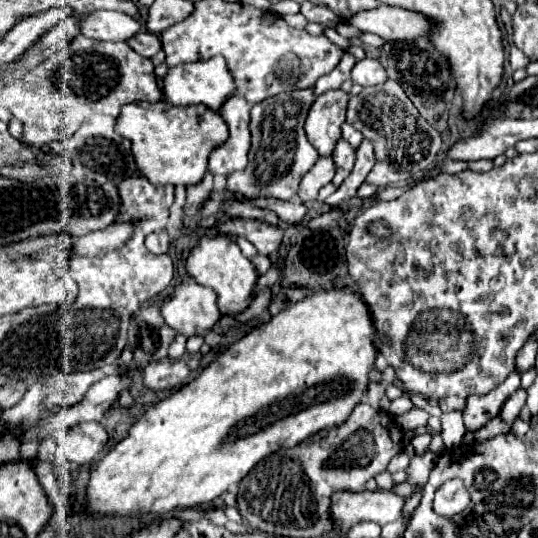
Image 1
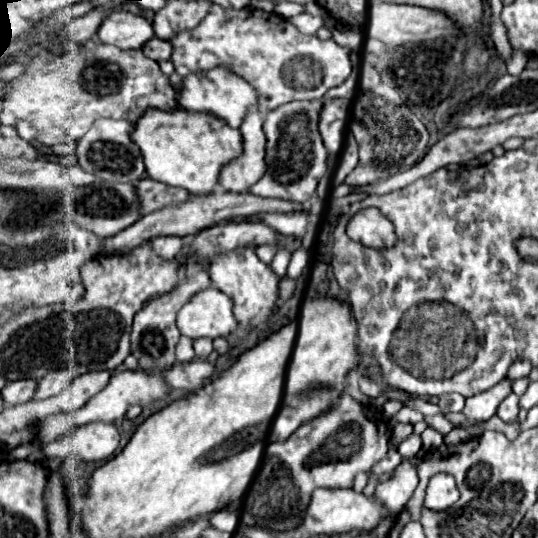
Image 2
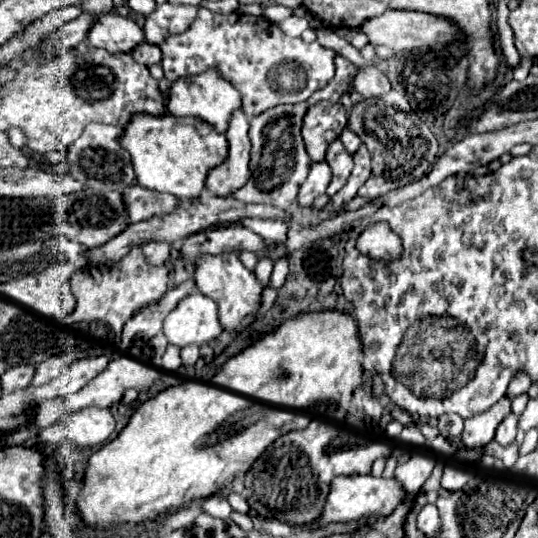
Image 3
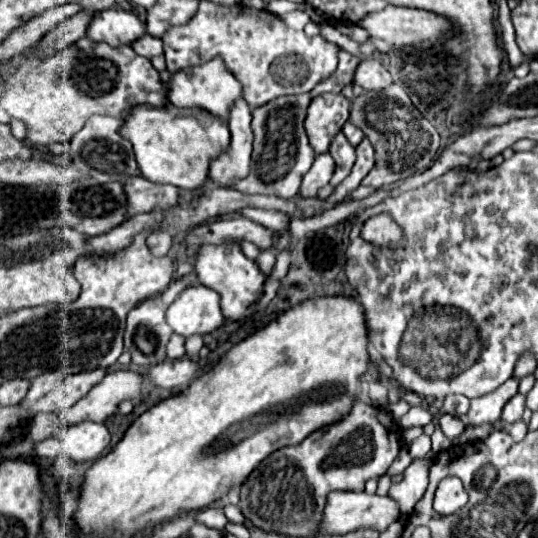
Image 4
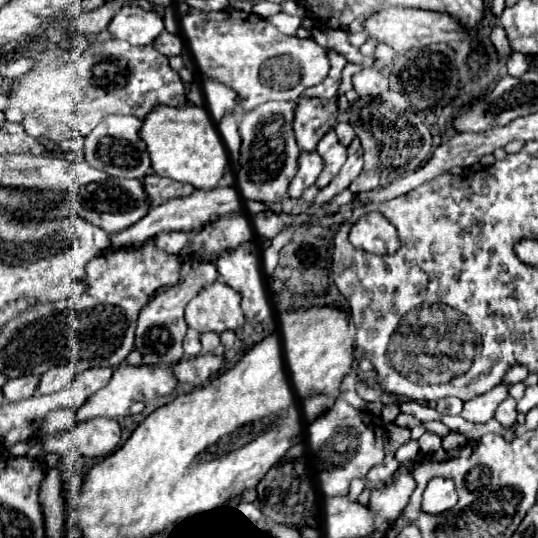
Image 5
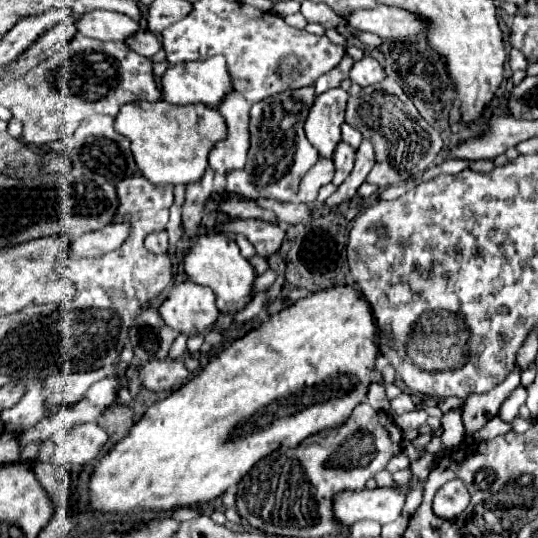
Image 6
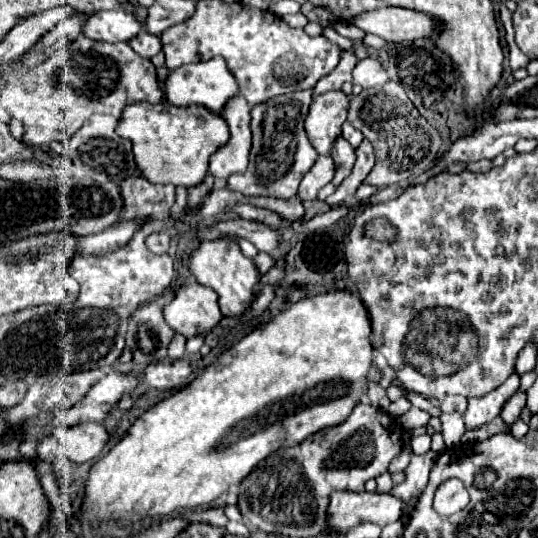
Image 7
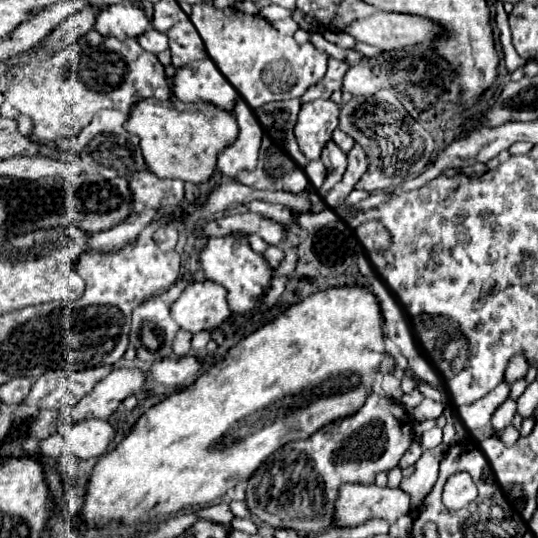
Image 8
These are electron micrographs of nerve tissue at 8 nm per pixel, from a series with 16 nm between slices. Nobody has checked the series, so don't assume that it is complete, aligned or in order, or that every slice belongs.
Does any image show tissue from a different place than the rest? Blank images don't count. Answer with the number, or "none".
none

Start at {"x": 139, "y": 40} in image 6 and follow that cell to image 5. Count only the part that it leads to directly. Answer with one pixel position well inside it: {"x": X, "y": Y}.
{"x": 170, "y": 45}

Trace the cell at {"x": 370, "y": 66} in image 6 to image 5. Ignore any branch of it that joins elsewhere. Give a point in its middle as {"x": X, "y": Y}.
{"x": 369, "y": 83}

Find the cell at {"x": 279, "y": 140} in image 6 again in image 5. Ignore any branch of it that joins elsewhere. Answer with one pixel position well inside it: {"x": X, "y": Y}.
{"x": 269, "y": 153}

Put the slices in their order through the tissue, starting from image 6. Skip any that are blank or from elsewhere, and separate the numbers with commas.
6, 1, 7, 8, 4, 3, 2, 5

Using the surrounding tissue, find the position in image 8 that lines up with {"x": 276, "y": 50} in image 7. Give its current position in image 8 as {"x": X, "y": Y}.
{"x": 267, "y": 56}

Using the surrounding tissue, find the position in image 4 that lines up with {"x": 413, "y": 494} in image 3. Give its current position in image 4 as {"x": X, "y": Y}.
{"x": 406, "y": 514}

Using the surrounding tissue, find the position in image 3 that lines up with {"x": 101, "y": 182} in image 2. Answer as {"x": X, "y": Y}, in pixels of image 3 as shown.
{"x": 92, "y": 191}

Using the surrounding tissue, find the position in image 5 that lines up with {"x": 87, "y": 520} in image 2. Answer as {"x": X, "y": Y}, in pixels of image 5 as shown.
{"x": 84, "y": 516}

